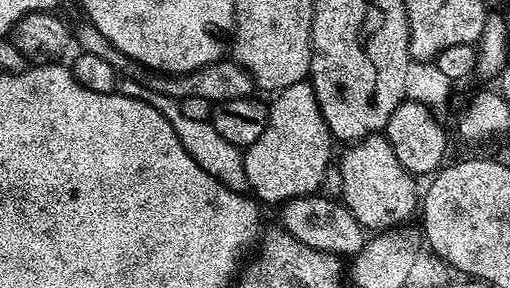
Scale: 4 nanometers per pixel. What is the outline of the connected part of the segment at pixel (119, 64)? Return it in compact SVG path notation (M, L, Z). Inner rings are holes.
M86 21L83 24L83 27L76 31L76 47L79 52L92 53L96 57L101 57L103 61L108 61L108 65L112 65L112 69L118 72L119 76L137 79L148 89L169 99L180 101L184 97L205 97L209 103L217 105L224 101L248 99L255 94L256 84L250 75L250 70L240 66L233 58L217 59L212 65L206 65L183 75L164 75L135 63L132 57L116 49L116 45L112 45L112 41L108 41L108 37L104 37L104 33L100 33L100 29L96 29L93 23Z

